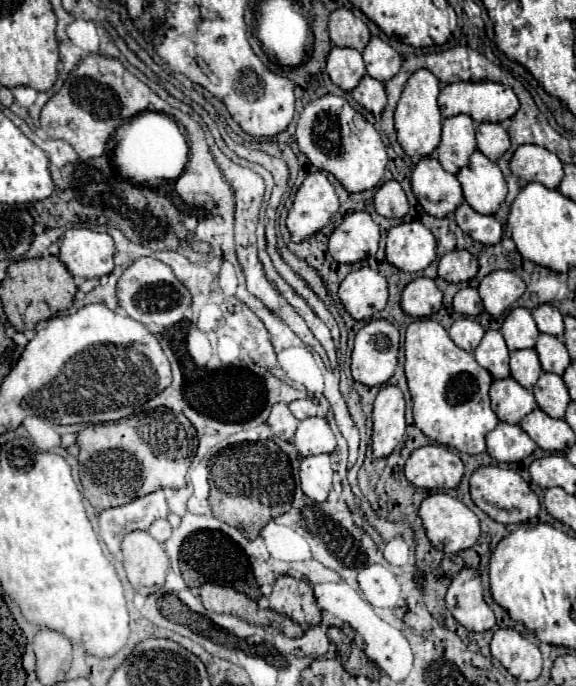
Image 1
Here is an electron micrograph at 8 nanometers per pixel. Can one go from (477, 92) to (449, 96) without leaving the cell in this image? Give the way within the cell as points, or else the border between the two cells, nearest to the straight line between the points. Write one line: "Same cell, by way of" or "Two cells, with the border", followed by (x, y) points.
Same cell, by way of (462, 97)

